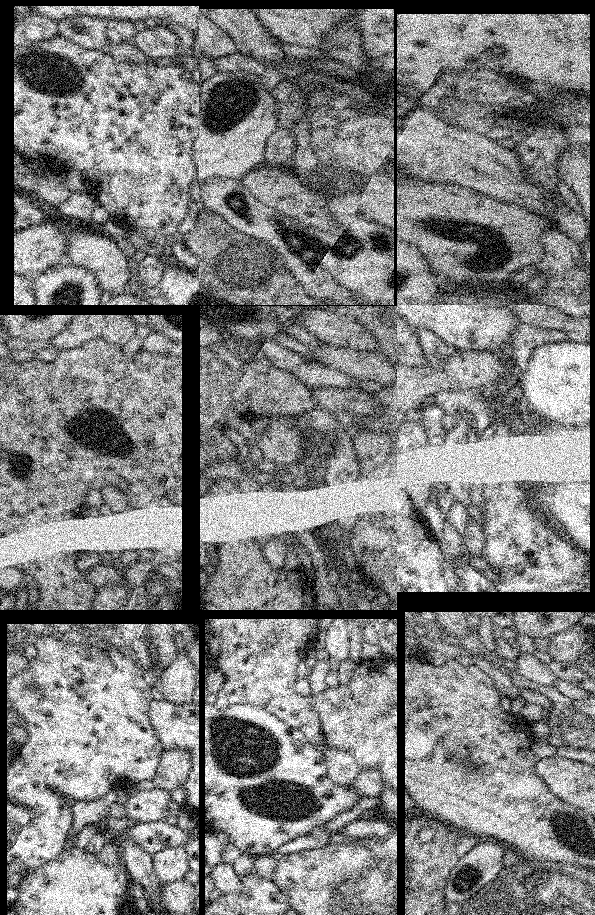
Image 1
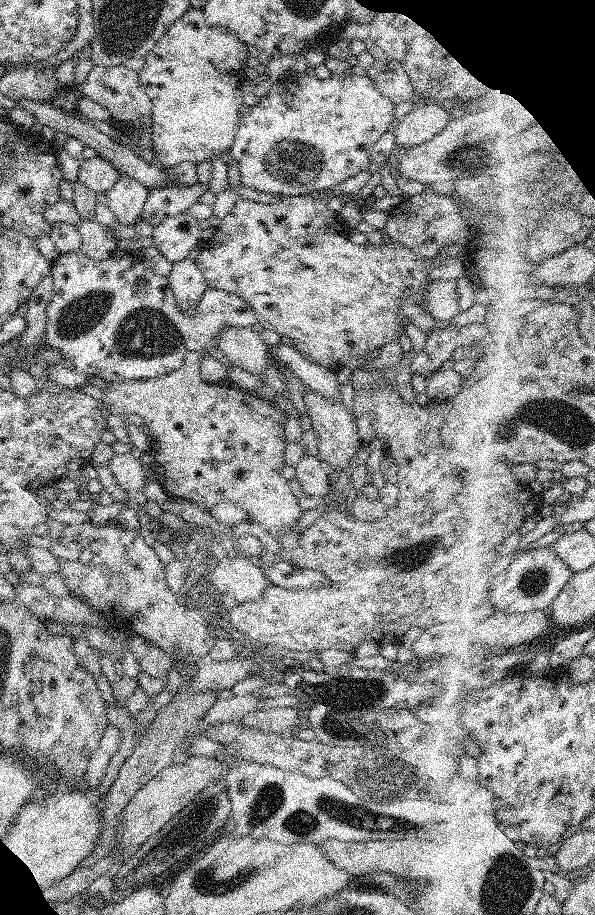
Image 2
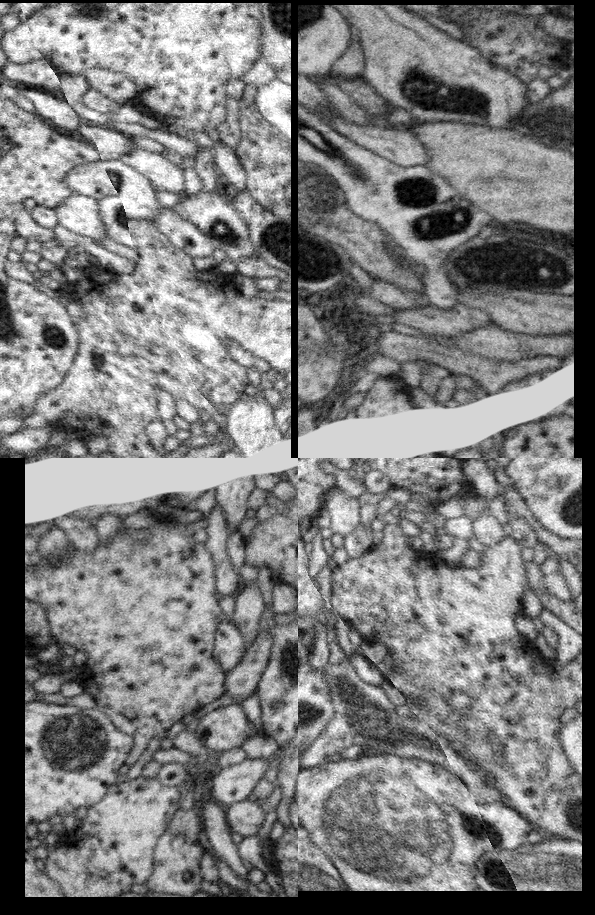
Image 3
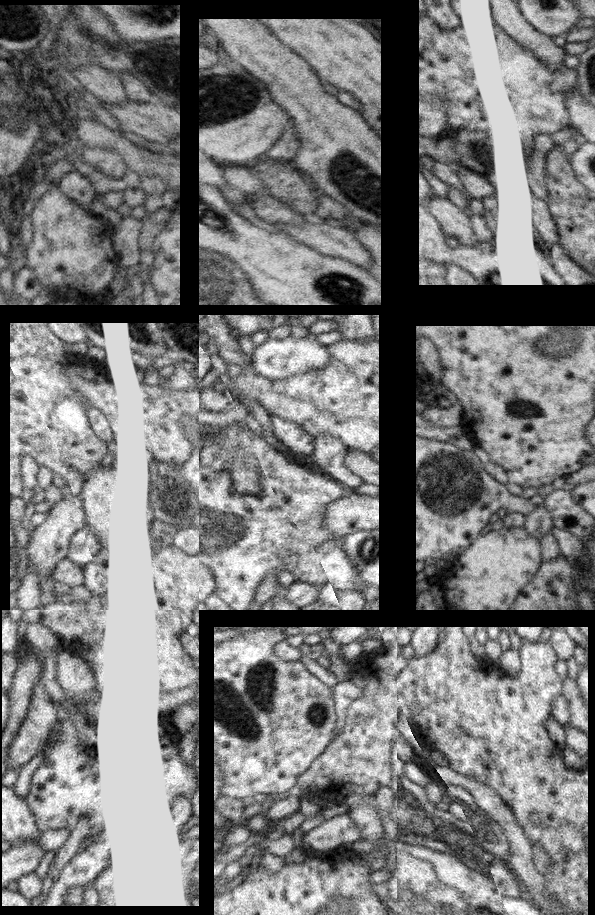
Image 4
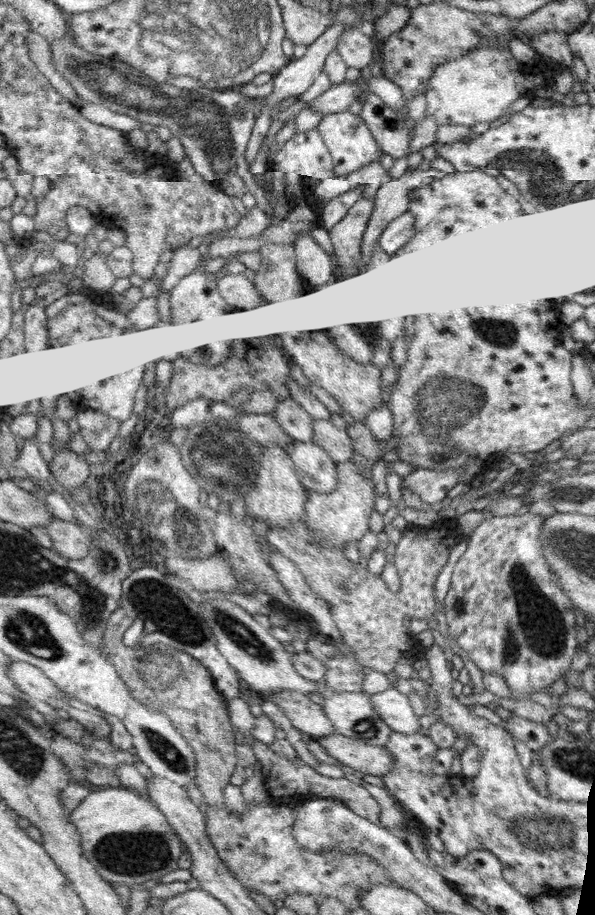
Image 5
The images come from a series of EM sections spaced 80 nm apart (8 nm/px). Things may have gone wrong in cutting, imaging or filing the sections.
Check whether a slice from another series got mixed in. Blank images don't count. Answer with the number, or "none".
none

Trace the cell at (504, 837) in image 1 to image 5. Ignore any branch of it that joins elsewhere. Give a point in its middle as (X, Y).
(73, 165)

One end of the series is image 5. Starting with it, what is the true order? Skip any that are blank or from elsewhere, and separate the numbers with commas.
5, 4, 3, 2, 1

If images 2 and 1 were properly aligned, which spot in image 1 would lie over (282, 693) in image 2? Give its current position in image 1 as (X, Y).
(320, 353)

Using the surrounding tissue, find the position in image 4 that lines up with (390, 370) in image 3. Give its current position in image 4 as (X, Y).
(72, 165)

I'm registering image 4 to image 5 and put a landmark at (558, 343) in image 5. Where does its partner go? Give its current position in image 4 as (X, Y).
(464, 405)

